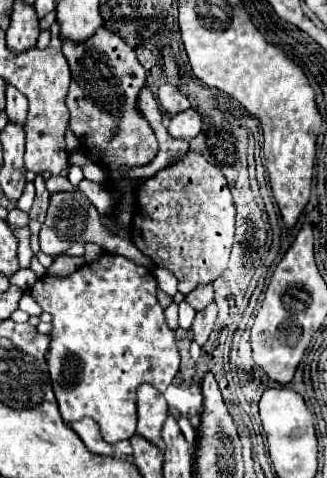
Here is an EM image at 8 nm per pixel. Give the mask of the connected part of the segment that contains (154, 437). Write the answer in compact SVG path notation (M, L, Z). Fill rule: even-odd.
M143 384L137 390L137 412L139 412L139 424L137 434L153 442L163 450L163 422L167 420L167 402L159 390L155 390L151 384Z

